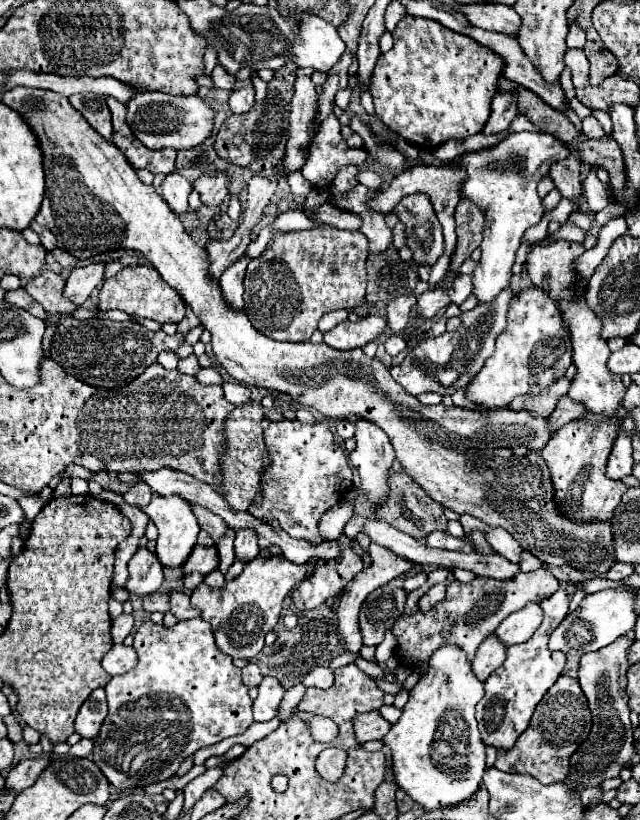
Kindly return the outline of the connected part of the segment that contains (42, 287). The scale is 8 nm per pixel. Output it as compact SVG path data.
M41 271L41 275L33 277L25 291L43 305L45 311L49 313L71 313L77 309L75 303L63 297L65 289L65 279L53 271Z

